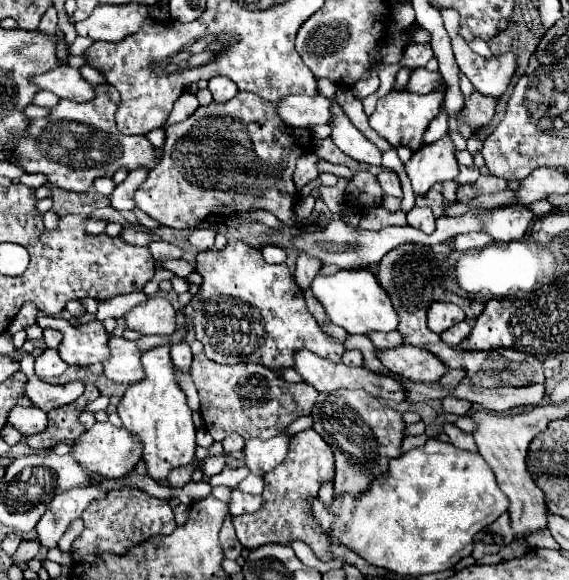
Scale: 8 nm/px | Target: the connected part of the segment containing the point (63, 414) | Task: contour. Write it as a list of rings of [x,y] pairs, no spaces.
[[[85,383],[83,395],[75,403],[49,411],[47,429],[43,433],[27,437],[27,443],[35,449],[51,449],[57,443],[73,445],[85,433],[85,427],[79,423],[79,413],[89,401],[93,401],[97,397],[99,397],[99,389],[93,383]]]

